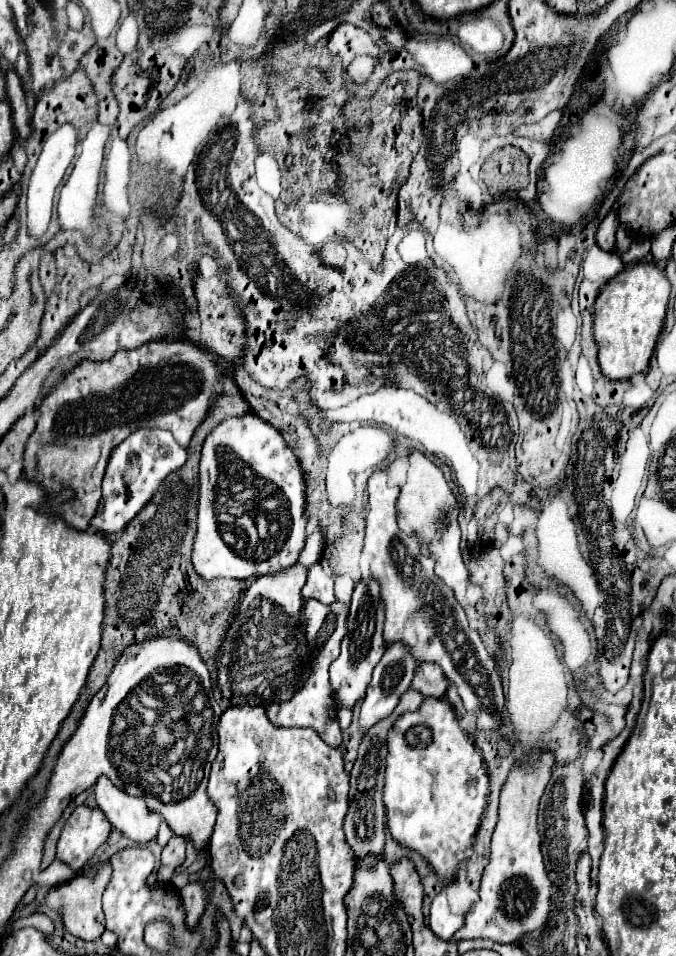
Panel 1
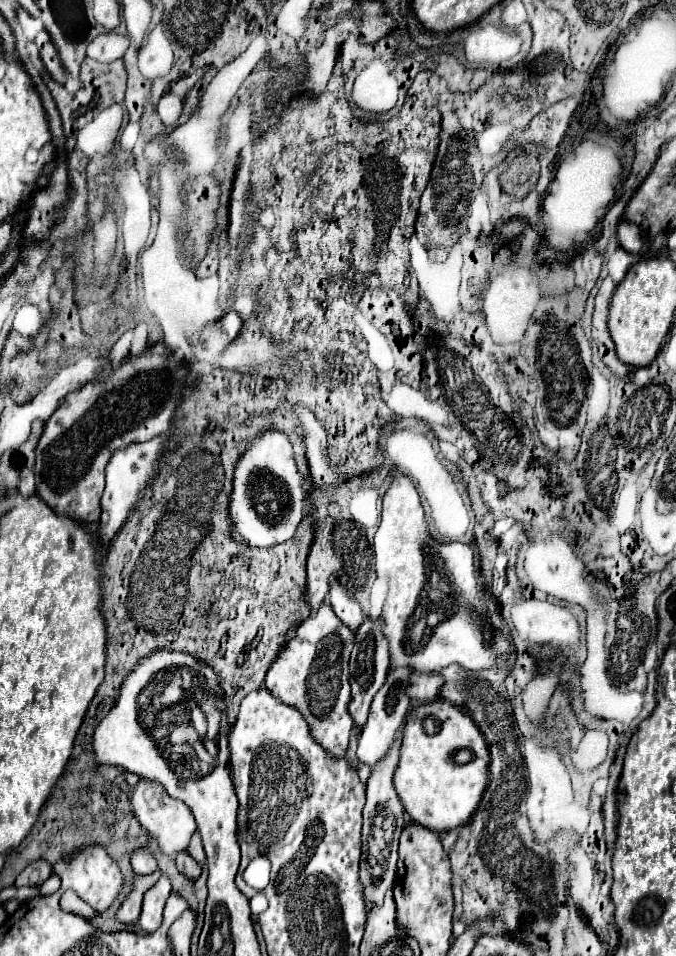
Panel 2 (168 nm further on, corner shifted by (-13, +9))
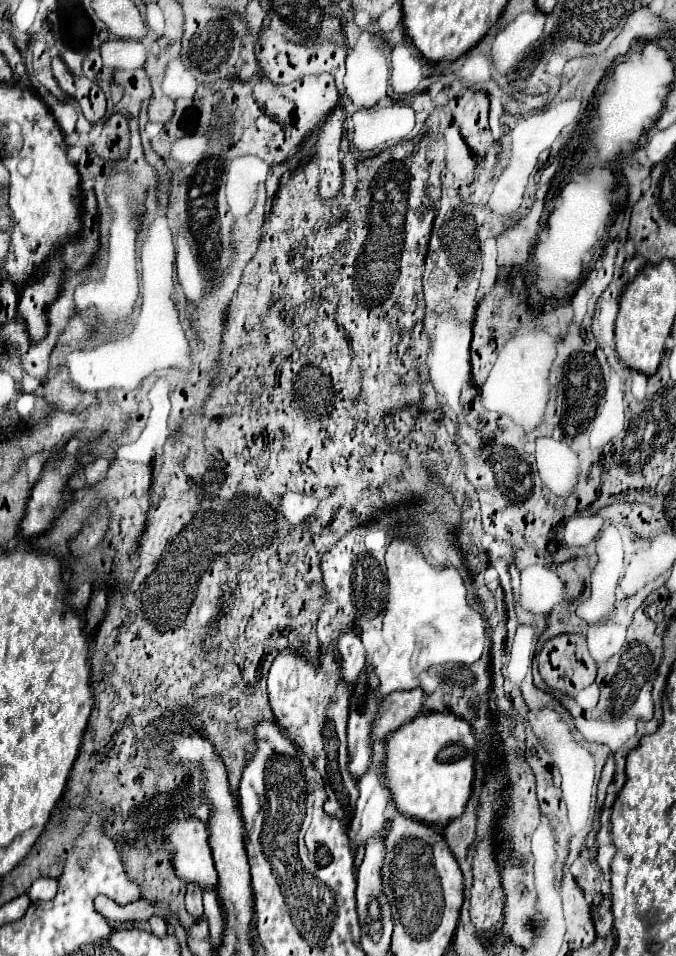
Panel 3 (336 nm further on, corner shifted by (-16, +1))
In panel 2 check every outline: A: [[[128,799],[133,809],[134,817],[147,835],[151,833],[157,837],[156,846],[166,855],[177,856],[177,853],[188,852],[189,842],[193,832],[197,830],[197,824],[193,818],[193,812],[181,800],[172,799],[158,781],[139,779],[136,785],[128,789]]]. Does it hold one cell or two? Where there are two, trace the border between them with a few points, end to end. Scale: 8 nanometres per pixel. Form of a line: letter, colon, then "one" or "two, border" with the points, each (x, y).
A: one

